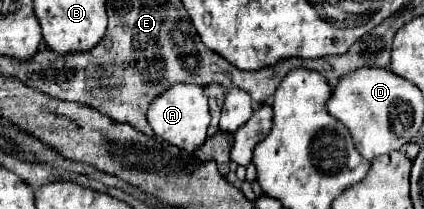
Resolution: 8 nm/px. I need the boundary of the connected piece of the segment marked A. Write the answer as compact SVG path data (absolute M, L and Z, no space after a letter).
M175 84L173 88L169 88L169 92L161 94L157 100L153 100L153 104L149 106L149 112L147 112L147 120L149 120L149 126L153 128L155 136L193 154L197 148L201 148L205 144L207 128L211 122L207 96L201 86Z

